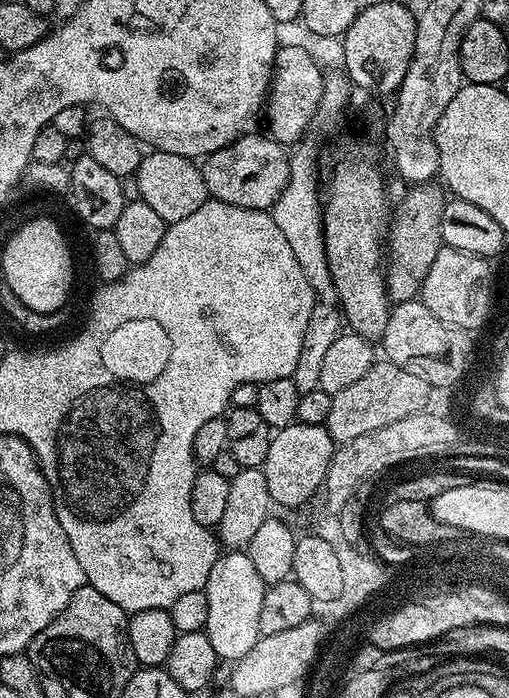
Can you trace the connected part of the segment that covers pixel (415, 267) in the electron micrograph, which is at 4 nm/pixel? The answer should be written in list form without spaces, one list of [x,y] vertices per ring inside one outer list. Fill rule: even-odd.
[[[429,182],[409,187],[407,191],[391,213],[386,237],[386,279],[388,298],[392,302],[419,297],[426,270],[430,270],[442,247],[440,223],[446,203],[445,189],[439,183]]]

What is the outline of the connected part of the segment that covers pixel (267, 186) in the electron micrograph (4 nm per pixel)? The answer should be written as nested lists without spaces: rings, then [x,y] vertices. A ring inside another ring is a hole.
[[[242,135],[230,142],[230,146],[222,146],[222,150],[214,150],[203,157],[199,170],[211,199],[263,212],[271,209],[278,202],[282,190],[286,190],[290,178],[290,156],[285,145],[272,139],[271,135],[252,135]]]

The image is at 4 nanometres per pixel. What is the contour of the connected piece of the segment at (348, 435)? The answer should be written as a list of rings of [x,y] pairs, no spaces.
[[[385,358],[372,363],[370,370],[366,370],[358,382],[332,396],[326,427],[333,445],[354,442],[354,438],[362,438],[362,434],[370,434],[370,430],[382,430],[382,426],[402,422],[402,418],[410,418],[410,414],[425,411],[429,407],[428,392],[429,384],[418,378],[418,374],[409,374],[402,370],[402,366],[394,366]]]

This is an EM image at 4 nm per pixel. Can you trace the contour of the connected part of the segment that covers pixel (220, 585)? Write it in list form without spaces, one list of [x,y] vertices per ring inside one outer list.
[[[228,550],[214,562],[214,570],[210,570],[210,578],[202,589],[206,594],[206,602],[210,605],[204,631],[221,661],[235,662],[242,659],[260,639],[258,618],[262,615],[265,587],[265,582],[258,578],[258,570],[254,570],[254,562],[250,562],[247,551]]]

